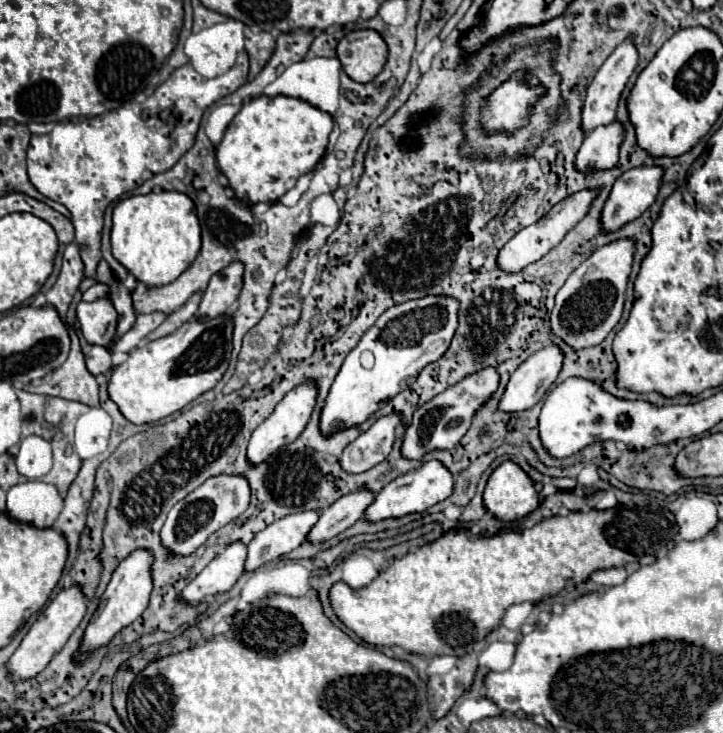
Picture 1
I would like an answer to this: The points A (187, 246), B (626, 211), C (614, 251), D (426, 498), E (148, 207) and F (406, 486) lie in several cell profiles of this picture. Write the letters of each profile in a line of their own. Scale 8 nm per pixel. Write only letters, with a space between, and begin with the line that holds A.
A E
B
C
D F

